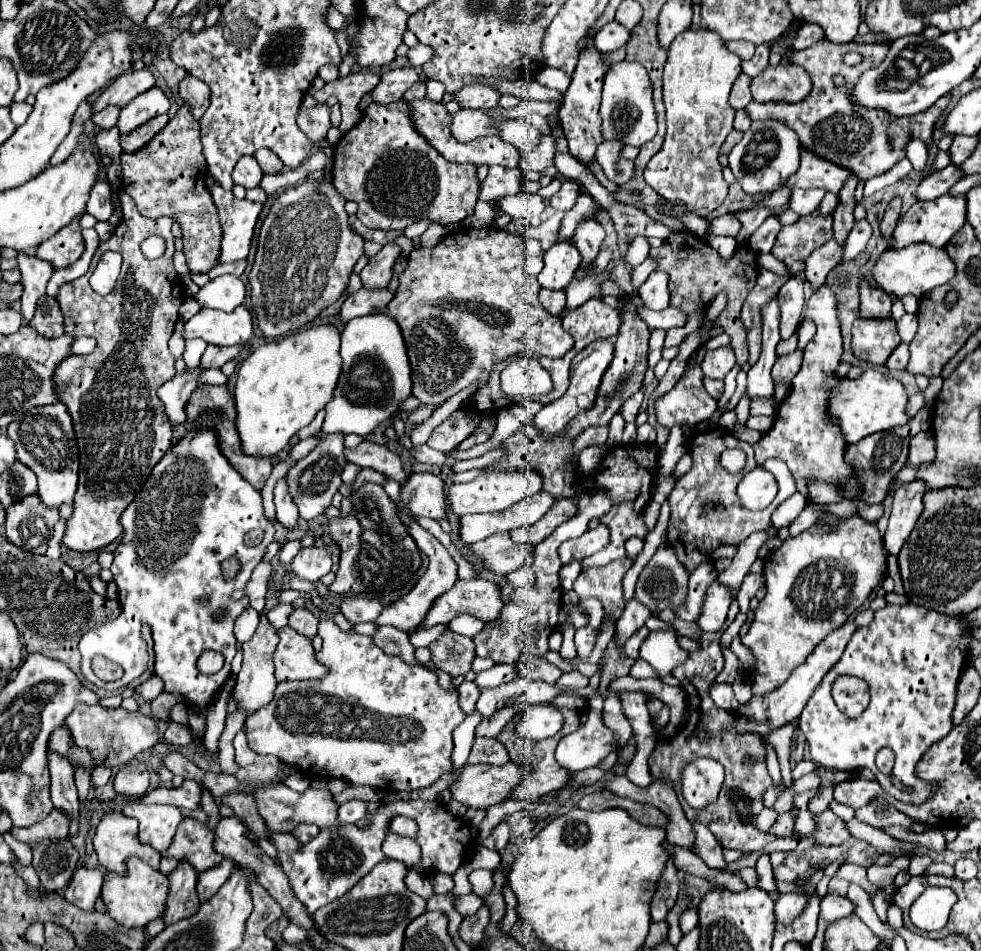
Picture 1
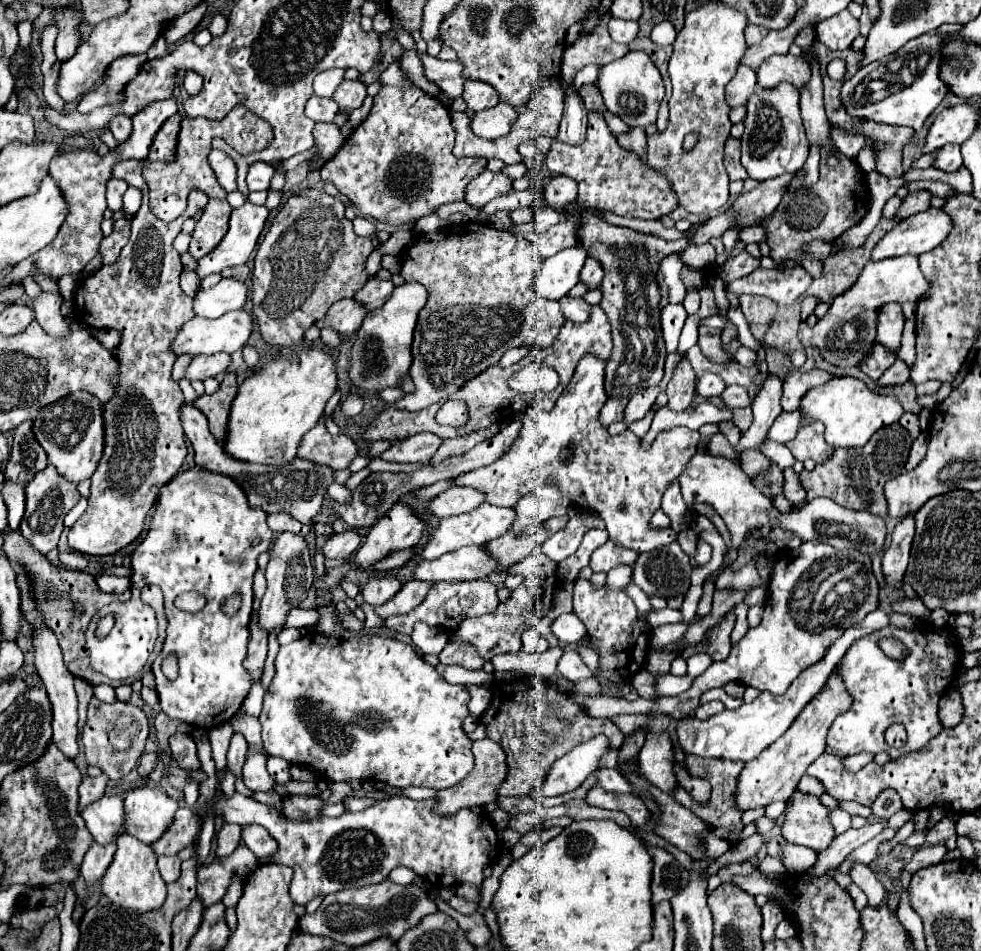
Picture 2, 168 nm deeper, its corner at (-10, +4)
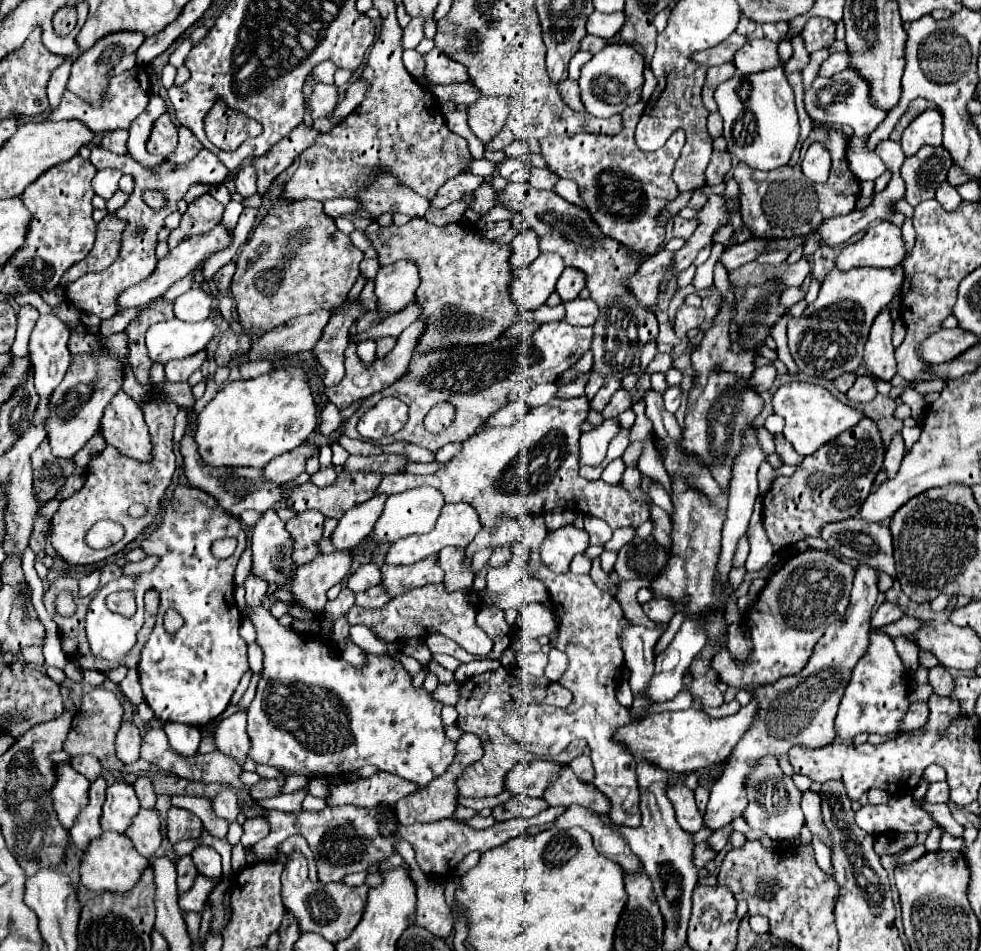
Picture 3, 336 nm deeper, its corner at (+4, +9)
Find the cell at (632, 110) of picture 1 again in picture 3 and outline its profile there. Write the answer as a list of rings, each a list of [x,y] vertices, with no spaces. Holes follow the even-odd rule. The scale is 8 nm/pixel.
[[[609,44],[599,54],[595,54],[583,68],[581,68],[581,100],[589,114],[599,118],[609,118],[613,114],[621,114],[625,108],[637,104],[641,100],[643,88],[643,56],[639,50],[627,44]]]

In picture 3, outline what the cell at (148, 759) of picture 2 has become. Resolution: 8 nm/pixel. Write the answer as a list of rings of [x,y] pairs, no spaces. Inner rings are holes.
[[[125,722],[117,734],[115,740],[117,746],[117,758],[123,764],[133,764],[139,758],[139,748],[141,748],[141,736],[139,730],[133,722]]]

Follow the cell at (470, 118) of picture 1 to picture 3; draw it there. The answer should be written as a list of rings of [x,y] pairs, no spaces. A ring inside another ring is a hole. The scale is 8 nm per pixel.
[[[481,96],[475,104],[467,108],[467,122],[481,142],[489,142],[503,128],[507,114],[509,114],[507,98]]]

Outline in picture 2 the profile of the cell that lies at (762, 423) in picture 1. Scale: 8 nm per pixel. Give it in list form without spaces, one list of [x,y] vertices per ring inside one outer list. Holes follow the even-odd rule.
[[[745,407],[745,409],[733,409],[733,425],[743,433],[749,425],[751,425],[751,407]]]

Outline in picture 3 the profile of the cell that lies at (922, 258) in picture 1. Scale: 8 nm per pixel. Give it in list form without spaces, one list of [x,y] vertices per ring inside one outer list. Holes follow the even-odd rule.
[[[857,268],[857,270],[831,270],[819,290],[817,300],[805,308],[803,316],[791,318],[787,324],[789,350],[795,364],[807,376],[835,380],[843,372],[857,370],[863,360],[863,346],[875,316],[899,296],[903,284],[903,268]]]

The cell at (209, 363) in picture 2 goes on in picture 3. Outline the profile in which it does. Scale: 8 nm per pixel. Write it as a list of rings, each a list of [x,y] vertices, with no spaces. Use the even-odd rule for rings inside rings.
[[[201,350],[201,354],[193,354],[183,360],[173,360],[165,364],[165,376],[169,382],[185,382],[195,370],[201,368],[201,364],[207,360],[207,350]]]

